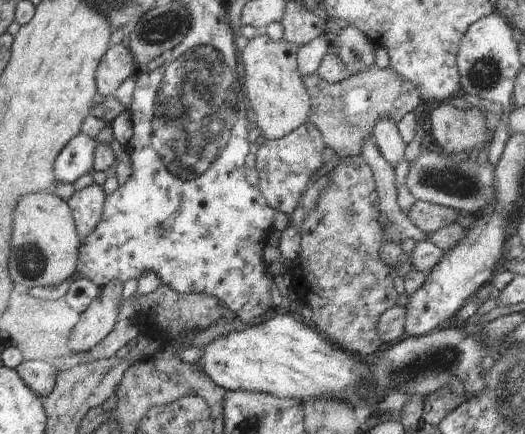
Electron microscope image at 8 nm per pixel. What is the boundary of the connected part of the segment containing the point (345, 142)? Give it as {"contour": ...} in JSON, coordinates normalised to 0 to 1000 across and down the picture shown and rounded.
{"contour":[[[714,147],[644,191],[617,187],[602,168],[577,173],[575,187],[592,233],[587,281],[648,362],[688,357],[693,327],[709,313],[710,293],[728,267],[758,283],[777,258],[800,251],[808,235],[785,189],[743,154],[728,161]]]}

